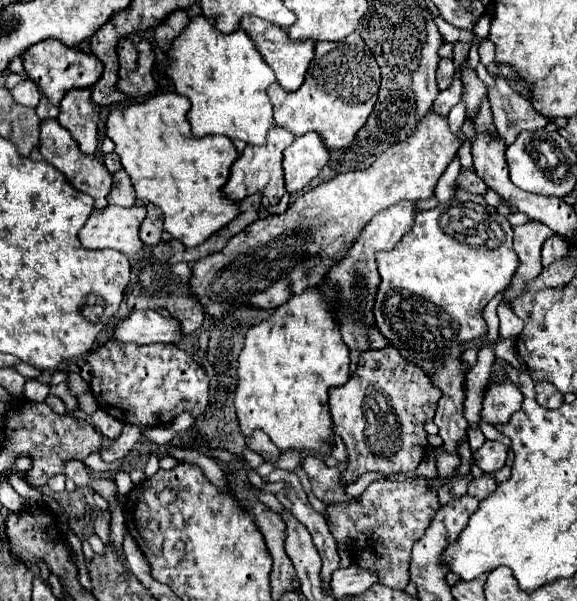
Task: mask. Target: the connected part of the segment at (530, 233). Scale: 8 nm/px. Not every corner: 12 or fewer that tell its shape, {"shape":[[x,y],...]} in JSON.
{"shape":[[535,220],[515,226],[519,268],[503,302],[521,296],[541,266],[541,246],[553,236]]}

